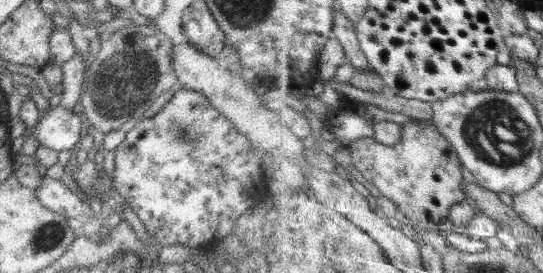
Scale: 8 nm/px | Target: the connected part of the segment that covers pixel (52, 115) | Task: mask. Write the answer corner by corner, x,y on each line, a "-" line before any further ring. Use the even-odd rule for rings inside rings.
59,103
52,106
40,115
40,123
32,129
25,130
22,135
34,137
39,145
50,147
56,151
70,151
80,142
82,121
79,114
66,111

